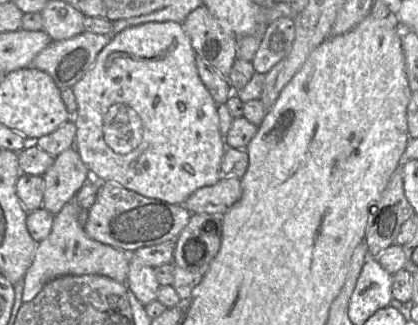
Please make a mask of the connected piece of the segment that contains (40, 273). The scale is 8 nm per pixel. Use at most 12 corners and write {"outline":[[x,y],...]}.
{"outline":[[75,196],[24,275],[23,303],[63,275],[126,284],[129,253],[90,238]]}

